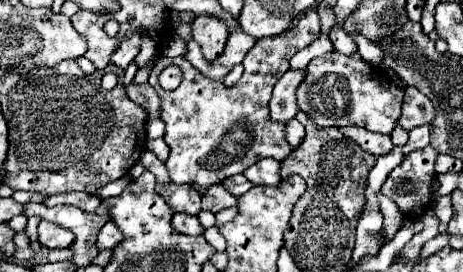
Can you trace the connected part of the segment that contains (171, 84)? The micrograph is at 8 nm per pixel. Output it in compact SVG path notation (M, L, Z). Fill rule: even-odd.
M169 66L159 75L158 82L165 90L175 90L181 84L181 68L179 66Z

